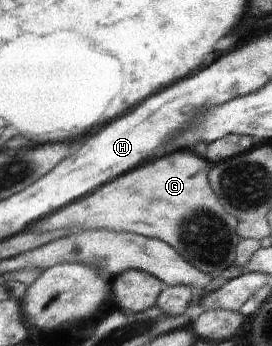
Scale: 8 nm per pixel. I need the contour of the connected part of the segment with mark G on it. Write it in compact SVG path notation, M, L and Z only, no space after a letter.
M183 150L173 152L151 164L145 163L141 168L121 174L87 197L78 198L57 213L49 214L32 229L37 232L70 230L75 233L87 229L133 232L168 243L197 270L219 276L234 264L243 239L236 233L237 218L231 216L217 200L209 184L209 172L211 166L199 155Z

